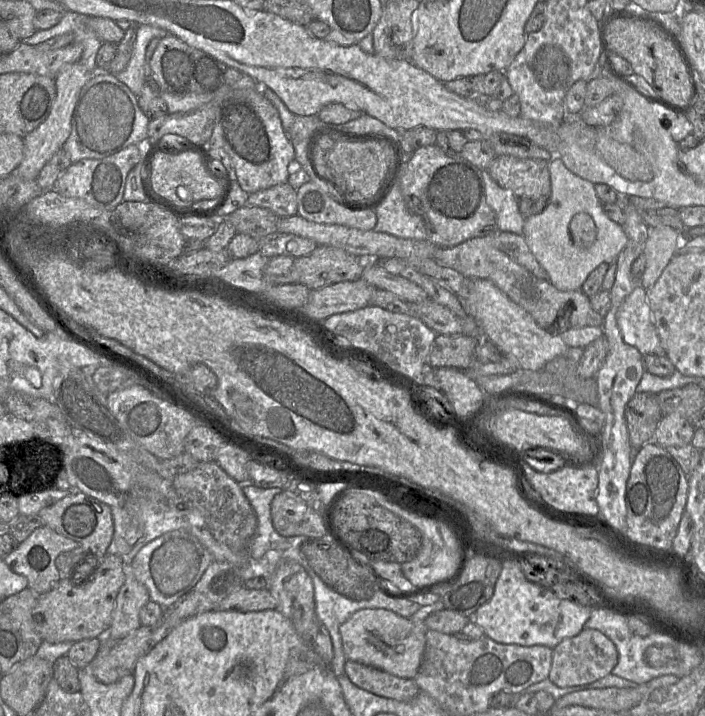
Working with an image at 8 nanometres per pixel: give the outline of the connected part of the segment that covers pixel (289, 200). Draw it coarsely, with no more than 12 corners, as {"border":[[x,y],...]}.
{"border":[[288,182],[249,195],[247,207],[279,217],[297,214]]}

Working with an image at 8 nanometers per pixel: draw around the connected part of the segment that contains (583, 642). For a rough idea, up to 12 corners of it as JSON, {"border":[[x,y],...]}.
{"border":[[585,628],[553,649],[548,679],[558,687],[610,674],[618,652]]}

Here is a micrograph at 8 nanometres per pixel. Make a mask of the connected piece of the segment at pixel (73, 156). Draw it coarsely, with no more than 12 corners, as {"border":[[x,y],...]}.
{"border":[[108,71],[91,74],[62,148],[71,164],[148,140],[149,117]]}

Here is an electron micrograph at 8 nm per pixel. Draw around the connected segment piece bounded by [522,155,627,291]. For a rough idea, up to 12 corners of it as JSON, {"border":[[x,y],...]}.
{"border":[[556,155],[522,235],[555,288],[617,264],[627,237]]}

